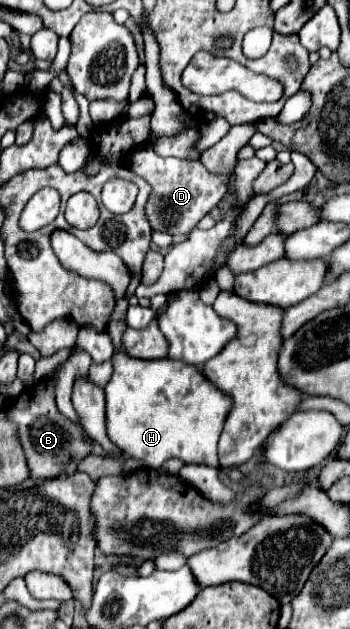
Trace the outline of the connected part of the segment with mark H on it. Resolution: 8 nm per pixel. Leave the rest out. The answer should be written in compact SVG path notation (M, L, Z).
M126 318L113 320L107 326L115 346L111 356L113 373L104 387L106 428L111 442L127 456L143 460L149 468L159 468L169 458L219 468L217 442L233 408L233 398L209 382L197 366L173 358L131 358L121 346L127 327Z

